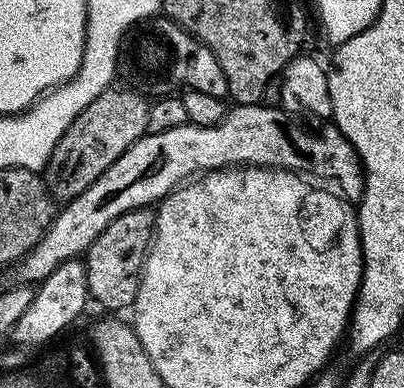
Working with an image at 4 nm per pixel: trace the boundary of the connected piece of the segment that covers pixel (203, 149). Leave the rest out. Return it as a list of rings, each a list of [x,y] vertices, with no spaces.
[[[233,105],[225,113],[223,120],[213,126],[185,124],[157,134],[143,134],[137,142],[130,144],[130,148],[126,148],[126,152],[122,152],[122,156],[118,156],[118,160],[114,160],[114,164],[110,164],[110,168],[106,168],[106,172],[102,172],[102,176],[98,176],[98,180],[94,180],[94,184],[90,184],[90,188],[86,188],[86,192],[69,198],[63,203],[64,211],[61,214],[59,211],[53,217],[42,240],[38,240],[32,253],[23,259],[22,267],[24,266],[26,273],[32,274],[31,281],[39,284],[46,276],[50,276],[50,272],[54,272],[54,268],[58,268],[58,264],[79,259],[90,248],[90,244],[94,244],[99,234],[111,222],[118,220],[118,216],[142,206],[149,207],[151,204],[159,203],[181,184],[197,176],[203,176],[209,170],[222,170],[225,166],[274,166],[281,170],[293,171],[301,176],[311,176],[313,179],[325,178],[328,182],[337,182],[340,185],[339,193],[345,199],[359,199],[364,189],[360,159],[357,158],[356,149],[350,144],[350,140],[342,136],[337,126],[321,125],[324,127],[315,134],[314,131],[291,122],[292,118],[279,105],[264,105]]]

